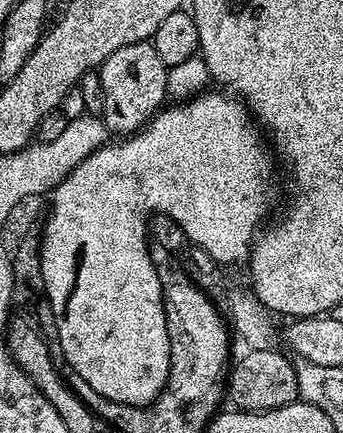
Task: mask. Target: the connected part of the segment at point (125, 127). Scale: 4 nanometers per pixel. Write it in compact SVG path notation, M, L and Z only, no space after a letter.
M147 41L130 43L130 47L118 47L110 59L106 59L98 70L104 92L104 129L112 135L131 135L143 129L168 97L166 75L168 66L158 59L158 51Z

